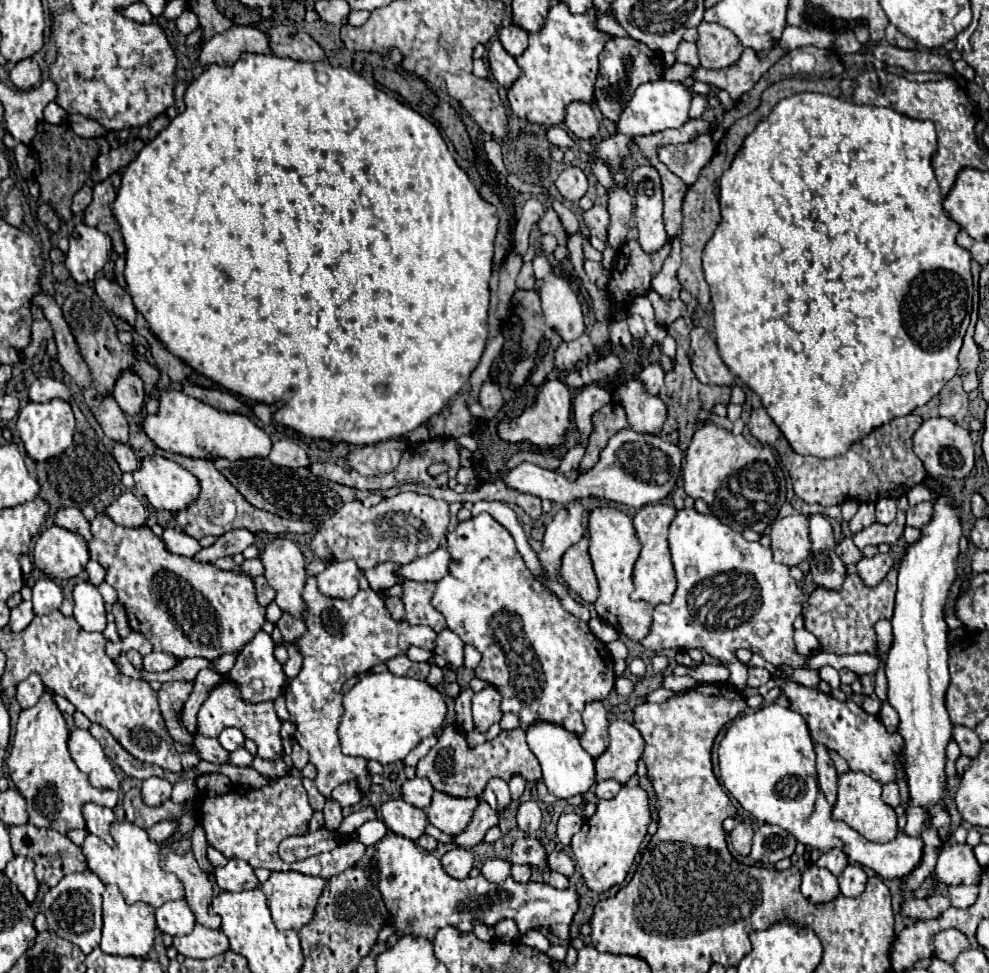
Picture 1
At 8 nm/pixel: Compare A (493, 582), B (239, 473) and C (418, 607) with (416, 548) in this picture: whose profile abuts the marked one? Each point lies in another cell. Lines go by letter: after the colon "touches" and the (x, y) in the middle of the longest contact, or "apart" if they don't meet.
A: touches (445, 535)
B: touches (335, 512)
C: apart

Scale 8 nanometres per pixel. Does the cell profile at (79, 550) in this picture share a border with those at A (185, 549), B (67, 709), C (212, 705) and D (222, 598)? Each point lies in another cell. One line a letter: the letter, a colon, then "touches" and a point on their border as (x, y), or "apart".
A: apart
B: apart
C: apart
D: touches (88, 550)

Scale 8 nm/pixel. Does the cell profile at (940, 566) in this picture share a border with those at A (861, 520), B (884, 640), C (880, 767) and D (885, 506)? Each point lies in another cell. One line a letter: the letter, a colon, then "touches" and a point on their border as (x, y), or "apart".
A: apart
B: touches (892, 635)
C: touches (903, 743)
D: apart

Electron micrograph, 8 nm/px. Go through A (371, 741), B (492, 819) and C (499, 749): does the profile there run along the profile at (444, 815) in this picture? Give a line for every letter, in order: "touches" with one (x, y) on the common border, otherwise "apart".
A: apart
B: touches (469, 820)
C: touches (455, 796)

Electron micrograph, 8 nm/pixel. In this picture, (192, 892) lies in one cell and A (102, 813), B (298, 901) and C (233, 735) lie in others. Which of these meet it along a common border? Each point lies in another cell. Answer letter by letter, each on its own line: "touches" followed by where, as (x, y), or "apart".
A: apart
B: apart
C: apart

